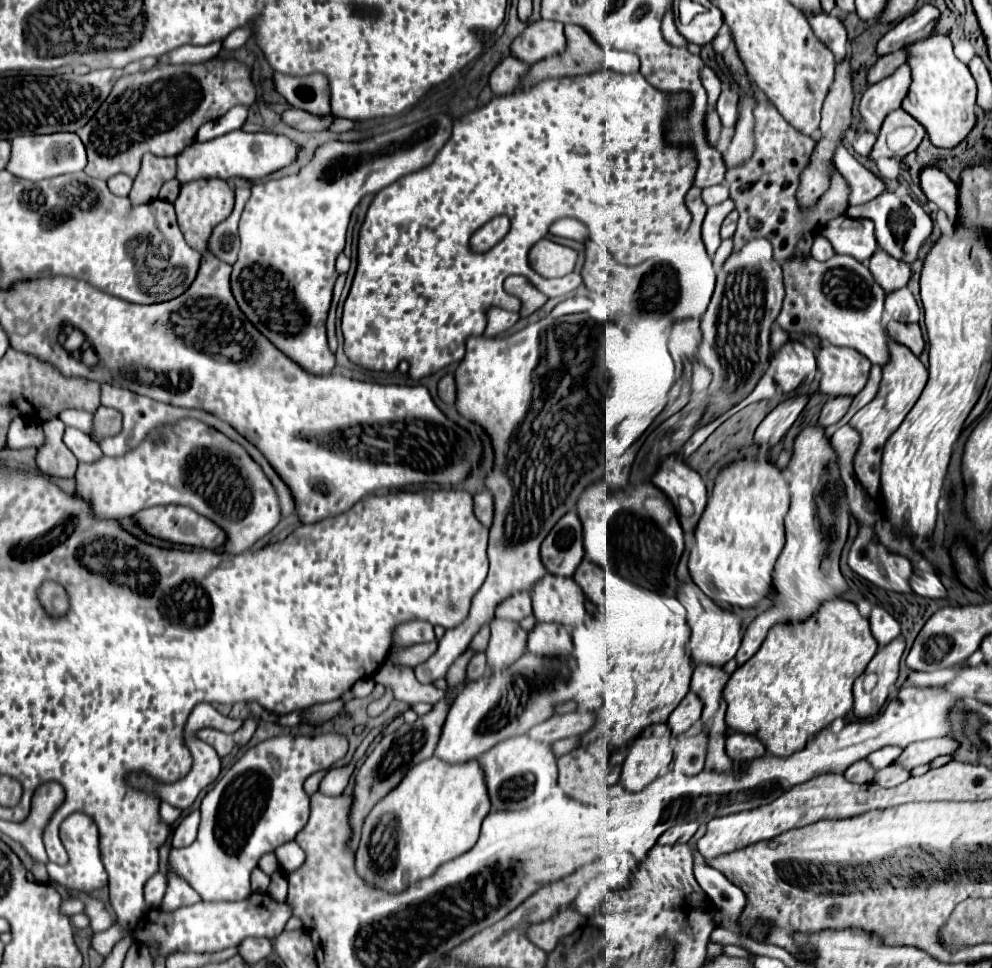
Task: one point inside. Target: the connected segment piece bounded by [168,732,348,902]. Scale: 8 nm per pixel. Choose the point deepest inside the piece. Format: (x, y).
(258, 804)

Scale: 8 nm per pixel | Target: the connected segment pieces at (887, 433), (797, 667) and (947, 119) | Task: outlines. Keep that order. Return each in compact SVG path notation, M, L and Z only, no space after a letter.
M890 340L890 362L884 366L884 376L880 382L880 390L876 398L866 404L862 410L858 410L850 418L850 426L860 434L860 446L854 454L854 472L858 482L864 486L864 490L876 500L882 496L880 492L880 464L882 464L882 450L886 440L898 430L906 414L912 410L916 400L920 398L924 386L928 380L928 370L924 364L902 344Z
M844 598L824 602L816 614L802 622L774 624L760 650L746 664L736 668L724 688L724 700L728 702L726 724L738 732L758 736L766 744L766 752L772 756L792 756L806 746L812 734L818 734L832 724L832 720L850 712L854 702L852 684L866 670L876 650L878 644L870 632L868 618L858 612L856 604Z
M934 34L908 46L908 66L912 70L912 84L902 108L924 126L934 146L958 146L976 126L976 82L968 66L954 56L952 42L944 34Z

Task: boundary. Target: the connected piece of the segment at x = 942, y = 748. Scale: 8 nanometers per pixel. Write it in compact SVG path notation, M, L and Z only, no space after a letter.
M934 738L934 740L922 740L916 744L910 744L902 756L896 760L896 764L902 764L904 768L914 768L920 764L928 764L938 756L954 754L958 750L960 742L954 738Z

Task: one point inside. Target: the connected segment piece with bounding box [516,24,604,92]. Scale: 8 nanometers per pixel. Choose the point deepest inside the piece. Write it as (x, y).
(582, 56)

